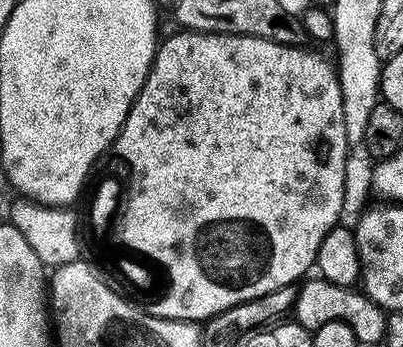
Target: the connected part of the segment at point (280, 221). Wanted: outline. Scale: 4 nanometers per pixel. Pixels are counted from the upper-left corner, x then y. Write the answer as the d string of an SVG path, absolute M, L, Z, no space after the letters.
M184 29L178 33L169 35L167 39L164 37L158 43L147 79L110 147L109 158L111 154L112 162L99 178L99 186L103 190L97 191L91 203L81 210L79 233L86 236L86 245L88 242L99 249L98 269L107 270L108 279L119 277L125 285L131 286L132 292L140 299L135 298L147 313L173 321L203 324L245 300L253 300L257 296L265 296L265 292L298 283L307 274L306 270L316 265L322 242L340 221L343 197L347 194L349 123L343 115L339 75L332 63L330 66L325 59L303 50L302 45L286 46L248 34L207 34L204 30Z

